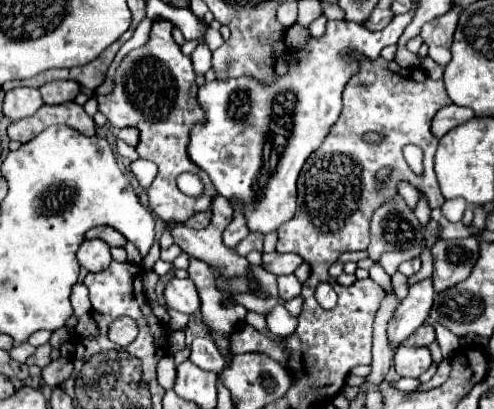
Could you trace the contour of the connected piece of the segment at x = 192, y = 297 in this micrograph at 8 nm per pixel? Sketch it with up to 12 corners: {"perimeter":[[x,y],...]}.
{"perimeter":[[171,278],[165,284],[169,310],[195,314],[199,294],[195,284]]}

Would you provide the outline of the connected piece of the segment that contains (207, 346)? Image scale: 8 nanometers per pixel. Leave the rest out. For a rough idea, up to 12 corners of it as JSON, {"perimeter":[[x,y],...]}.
{"perimeter":[[211,336],[193,340],[191,362],[217,374],[225,368]]}

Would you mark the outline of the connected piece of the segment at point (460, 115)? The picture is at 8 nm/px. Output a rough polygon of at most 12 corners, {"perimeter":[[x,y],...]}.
{"perimeter":[[449,104],[433,118],[433,134],[445,136],[473,118],[473,110]]}

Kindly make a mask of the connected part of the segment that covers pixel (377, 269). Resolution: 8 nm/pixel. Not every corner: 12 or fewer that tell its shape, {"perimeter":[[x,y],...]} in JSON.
{"perimeter":[[378,262],[369,269],[369,277],[386,292],[394,293],[391,277]]}

